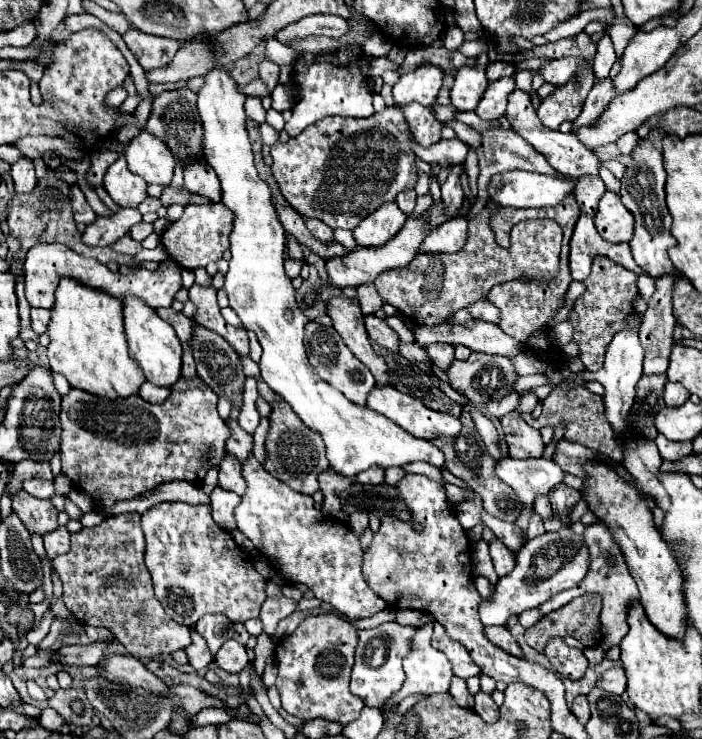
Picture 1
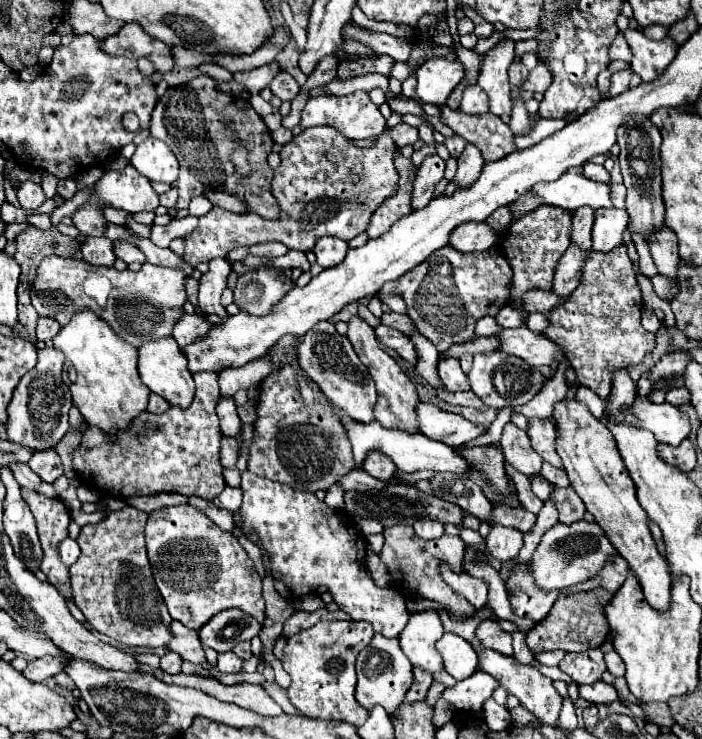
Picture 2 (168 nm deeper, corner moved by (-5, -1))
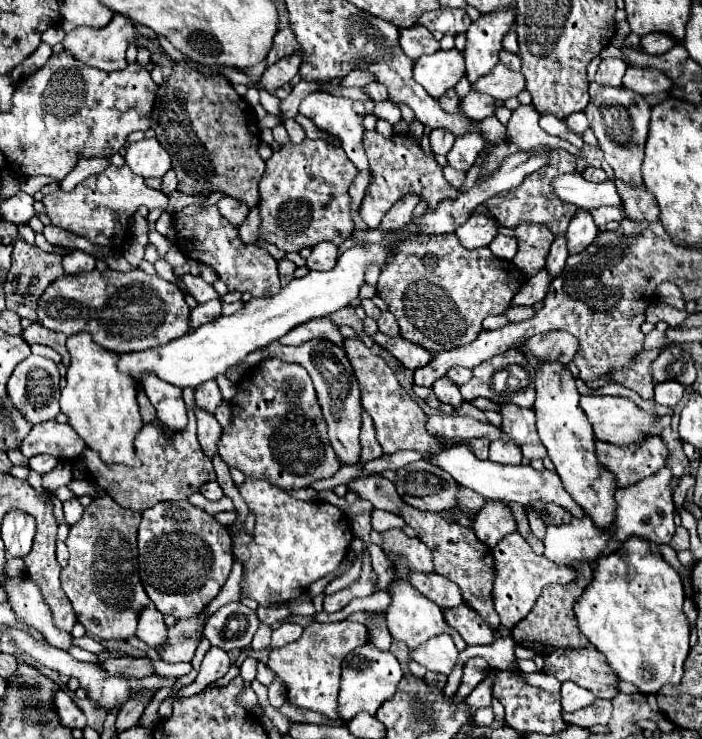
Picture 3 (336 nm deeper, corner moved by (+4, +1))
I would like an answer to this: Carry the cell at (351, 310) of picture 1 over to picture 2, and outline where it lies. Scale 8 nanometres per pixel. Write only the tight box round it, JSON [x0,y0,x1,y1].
[348,317,418,433]

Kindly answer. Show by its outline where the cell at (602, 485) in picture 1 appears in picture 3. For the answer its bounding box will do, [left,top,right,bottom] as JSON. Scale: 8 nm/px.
[535,363,617,531]

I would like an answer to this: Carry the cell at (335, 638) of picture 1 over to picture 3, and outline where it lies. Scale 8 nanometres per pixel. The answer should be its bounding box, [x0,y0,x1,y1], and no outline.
[269,621,367,721]

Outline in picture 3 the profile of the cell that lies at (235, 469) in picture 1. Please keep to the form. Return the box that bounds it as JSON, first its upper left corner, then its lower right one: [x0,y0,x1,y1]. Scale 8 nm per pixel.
[197,409,221,459]

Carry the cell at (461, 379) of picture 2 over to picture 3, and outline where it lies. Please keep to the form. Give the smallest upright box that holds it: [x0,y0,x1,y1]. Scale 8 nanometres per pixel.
[433,377,463,407]

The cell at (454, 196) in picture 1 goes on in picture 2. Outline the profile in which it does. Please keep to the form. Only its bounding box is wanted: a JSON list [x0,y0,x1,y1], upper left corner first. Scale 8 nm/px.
[454,143,484,187]

